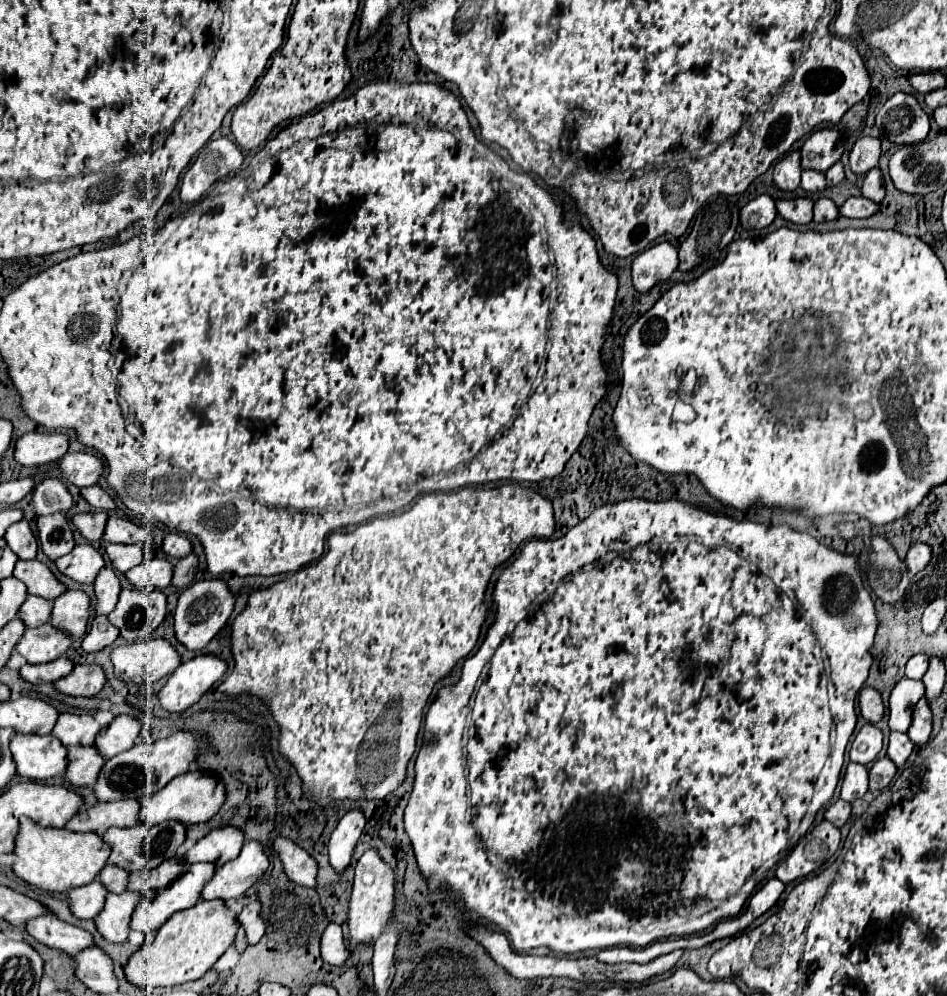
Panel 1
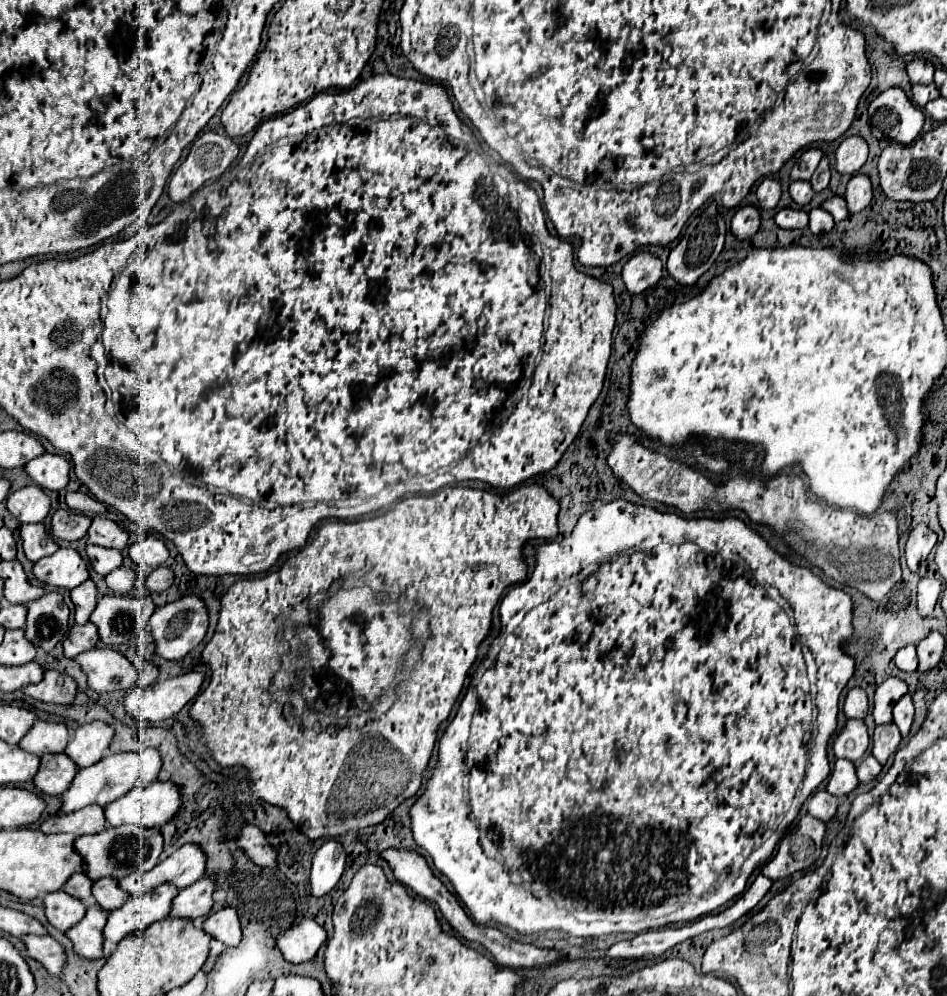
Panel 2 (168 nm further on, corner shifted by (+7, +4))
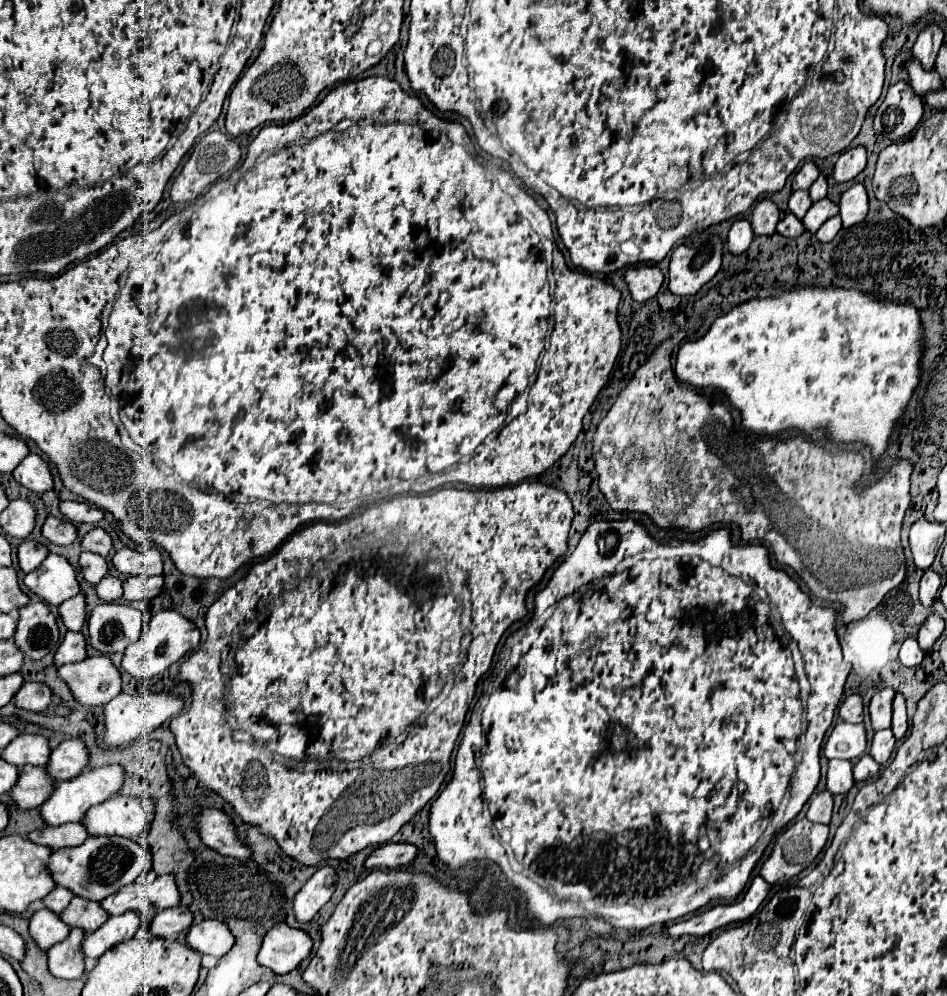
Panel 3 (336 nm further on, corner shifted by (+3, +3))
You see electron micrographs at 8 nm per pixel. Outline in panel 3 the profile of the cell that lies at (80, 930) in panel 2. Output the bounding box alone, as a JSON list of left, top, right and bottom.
[48,928,86,980]

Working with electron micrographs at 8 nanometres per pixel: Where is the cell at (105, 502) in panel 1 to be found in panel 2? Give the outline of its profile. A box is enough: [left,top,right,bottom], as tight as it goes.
[66,493,104,515]

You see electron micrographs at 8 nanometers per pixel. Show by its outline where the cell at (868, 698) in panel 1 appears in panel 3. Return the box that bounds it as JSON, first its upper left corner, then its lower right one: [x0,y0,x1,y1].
[838,694,864,724]

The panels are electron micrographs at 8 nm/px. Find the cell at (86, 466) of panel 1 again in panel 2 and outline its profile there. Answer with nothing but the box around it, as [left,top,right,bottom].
[24,455,70,491]

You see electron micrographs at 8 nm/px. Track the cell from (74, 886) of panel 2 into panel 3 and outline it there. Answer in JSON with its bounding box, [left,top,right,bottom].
[44,886,74,912]

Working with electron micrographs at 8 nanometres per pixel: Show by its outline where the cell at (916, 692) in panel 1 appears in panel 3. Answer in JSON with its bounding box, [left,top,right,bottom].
[870,688,896,730]

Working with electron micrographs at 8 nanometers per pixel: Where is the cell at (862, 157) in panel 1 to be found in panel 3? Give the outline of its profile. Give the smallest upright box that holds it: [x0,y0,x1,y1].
[834,146,866,182]

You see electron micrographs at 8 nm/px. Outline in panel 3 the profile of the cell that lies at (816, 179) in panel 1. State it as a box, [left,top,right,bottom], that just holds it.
[788,190,812,218]

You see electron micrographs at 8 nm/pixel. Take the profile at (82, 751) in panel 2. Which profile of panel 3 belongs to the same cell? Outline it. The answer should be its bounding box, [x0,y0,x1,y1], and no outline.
[48,738,90,782]

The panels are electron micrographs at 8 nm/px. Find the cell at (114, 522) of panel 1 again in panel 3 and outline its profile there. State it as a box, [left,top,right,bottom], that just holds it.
[82,528,112,556]

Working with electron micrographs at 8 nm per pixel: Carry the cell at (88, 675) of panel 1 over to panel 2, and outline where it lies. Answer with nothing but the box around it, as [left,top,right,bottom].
[22,671,76,705]

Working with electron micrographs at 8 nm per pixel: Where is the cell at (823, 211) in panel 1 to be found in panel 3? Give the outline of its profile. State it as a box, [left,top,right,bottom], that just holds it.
[816,216,842,242]

